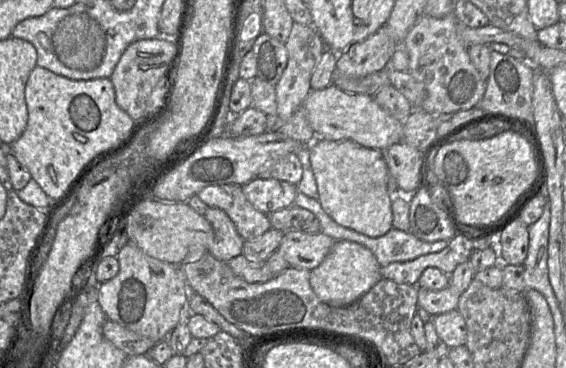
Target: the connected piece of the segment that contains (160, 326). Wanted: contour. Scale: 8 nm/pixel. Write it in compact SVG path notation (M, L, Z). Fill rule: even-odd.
M128 242L118 253L118 274L100 285L98 302L107 320L152 339L155 343L165 340L177 326L181 309L188 305L189 287L180 266L162 262L146 255L133 242Z

